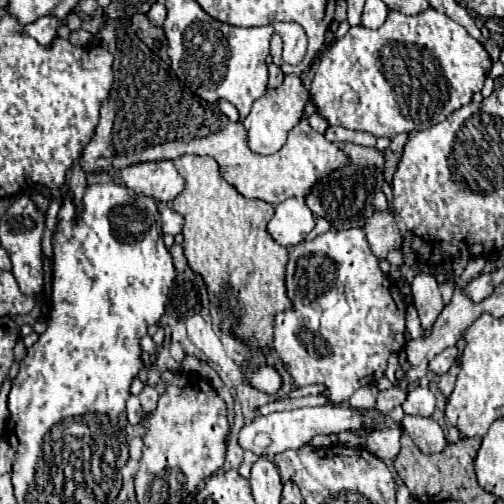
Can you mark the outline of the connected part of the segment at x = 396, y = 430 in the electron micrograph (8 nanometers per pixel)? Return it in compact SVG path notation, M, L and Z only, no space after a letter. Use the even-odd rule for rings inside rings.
M385 418L385 422L381 424L381 428L373 430L367 440L365 440L365 448L379 456L381 460L389 462L399 454L399 436L401 436L401 428L397 424L393 424L389 418Z

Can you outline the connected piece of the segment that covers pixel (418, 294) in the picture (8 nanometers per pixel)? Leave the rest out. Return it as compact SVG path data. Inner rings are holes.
M419 274L411 282L415 308L419 312L421 324L425 328L425 336L431 332L433 322L437 320L439 312L443 310L443 300L439 294L439 284L431 274Z

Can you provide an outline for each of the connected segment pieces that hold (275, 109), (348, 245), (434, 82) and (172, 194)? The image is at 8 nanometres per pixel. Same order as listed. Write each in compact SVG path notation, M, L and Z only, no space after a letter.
M287 74L279 88L273 88L263 98L255 100L249 116L243 120L243 126L247 130L249 148L257 154L275 154L285 144L287 134L295 126L299 116L303 116L303 108L307 100L309 100L309 92L305 90L297 74Z
M361 228L329 230L315 240L293 246L287 262L287 294L293 310L275 316L275 342L281 362L293 376L295 386L323 384L325 396L331 404L343 404L355 390L365 384L377 384L385 374L387 360L405 348L405 298L381 268L379 258L369 250L365 232Z
M429 8L427 12L421 12L419 16L403 16L401 12L395 12L391 10L387 20L383 22L381 28L377 30L367 30L363 26L353 26L349 28L349 32L331 48L329 54L325 54L321 58L321 64L319 64L319 70L313 78L313 84L311 84L311 100L315 102L317 106L317 112L331 124L331 126L343 126L347 130L361 130L361 132L369 132L373 136L387 136L387 138L393 138L395 134L409 134L413 130L427 130L439 122L443 122L451 112L455 112L457 108L465 106L471 102L471 96L475 92L479 92L485 84L485 78L487 74L491 72L491 58L489 58L489 52L485 50L485 46L481 46L473 36L469 36L469 32L457 24L455 20L451 20L449 16Z
M171 160L133 164L123 168L121 176L127 188L141 196L151 196L157 202L171 202L185 188L185 180Z

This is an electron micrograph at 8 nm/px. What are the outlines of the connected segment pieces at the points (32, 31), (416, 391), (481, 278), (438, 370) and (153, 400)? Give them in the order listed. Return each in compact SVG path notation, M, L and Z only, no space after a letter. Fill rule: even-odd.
M45 16L45 18L39 18L37 22L33 24L27 24L24 27L24 33L35 38L39 44L47 46L51 44L51 40L57 36L57 26L61 24L63 20L61 18L55 18L55 16Z
M413 386L413 388L409 388L407 398L401 406L403 406L405 414L431 416L435 410L435 396L427 386Z
M483 272L483 274L479 274L477 278L473 278L473 280L465 286L463 292L465 292L465 296L471 298L473 302L479 302L479 300L487 298L487 296L493 292L493 288L495 288L495 284L493 284L493 280L491 280L491 274Z
M455 346L453 348L447 348L443 354L439 354L435 360L430 362L429 370L435 374L444 374L449 370L449 366L455 362L455 358L457 358L457 348Z
M147 386L147 388L139 394L139 400L141 400L141 406L143 406L143 418L147 418L147 416L155 410L155 406L157 406L157 402L159 402L159 394L157 394L155 388Z

